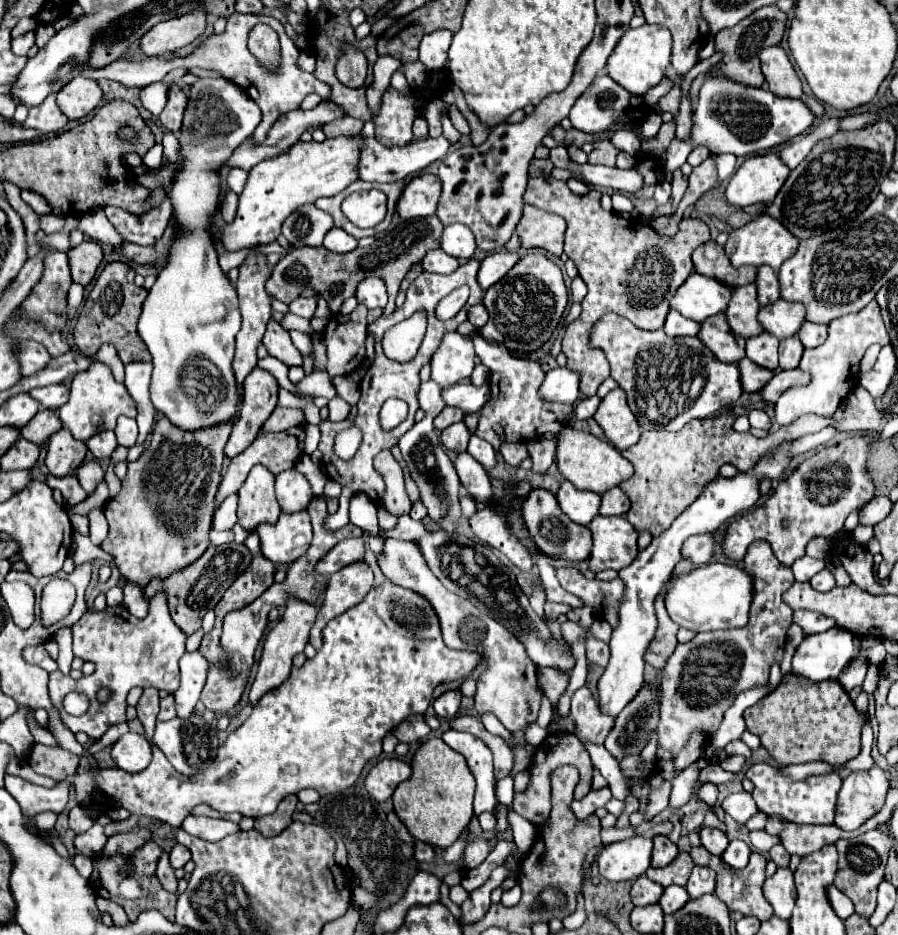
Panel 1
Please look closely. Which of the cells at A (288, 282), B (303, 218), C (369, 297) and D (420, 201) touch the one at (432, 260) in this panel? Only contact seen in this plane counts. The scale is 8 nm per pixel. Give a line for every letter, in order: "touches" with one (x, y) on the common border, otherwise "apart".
A: touches (429, 251)
B: apart
C: apart
D: apart

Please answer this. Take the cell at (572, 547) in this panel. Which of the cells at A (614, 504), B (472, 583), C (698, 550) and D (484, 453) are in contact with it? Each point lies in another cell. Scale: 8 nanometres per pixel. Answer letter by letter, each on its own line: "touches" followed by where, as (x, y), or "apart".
A: apart
B: apart
C: apart
D: apart

